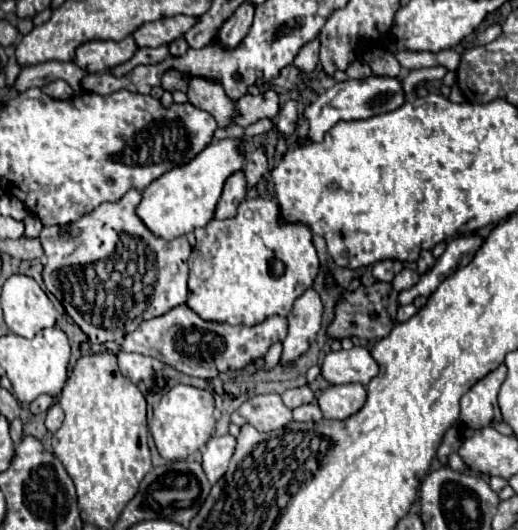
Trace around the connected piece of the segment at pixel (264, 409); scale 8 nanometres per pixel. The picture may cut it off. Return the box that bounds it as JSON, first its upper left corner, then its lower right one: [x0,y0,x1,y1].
[239,395,291,431]

